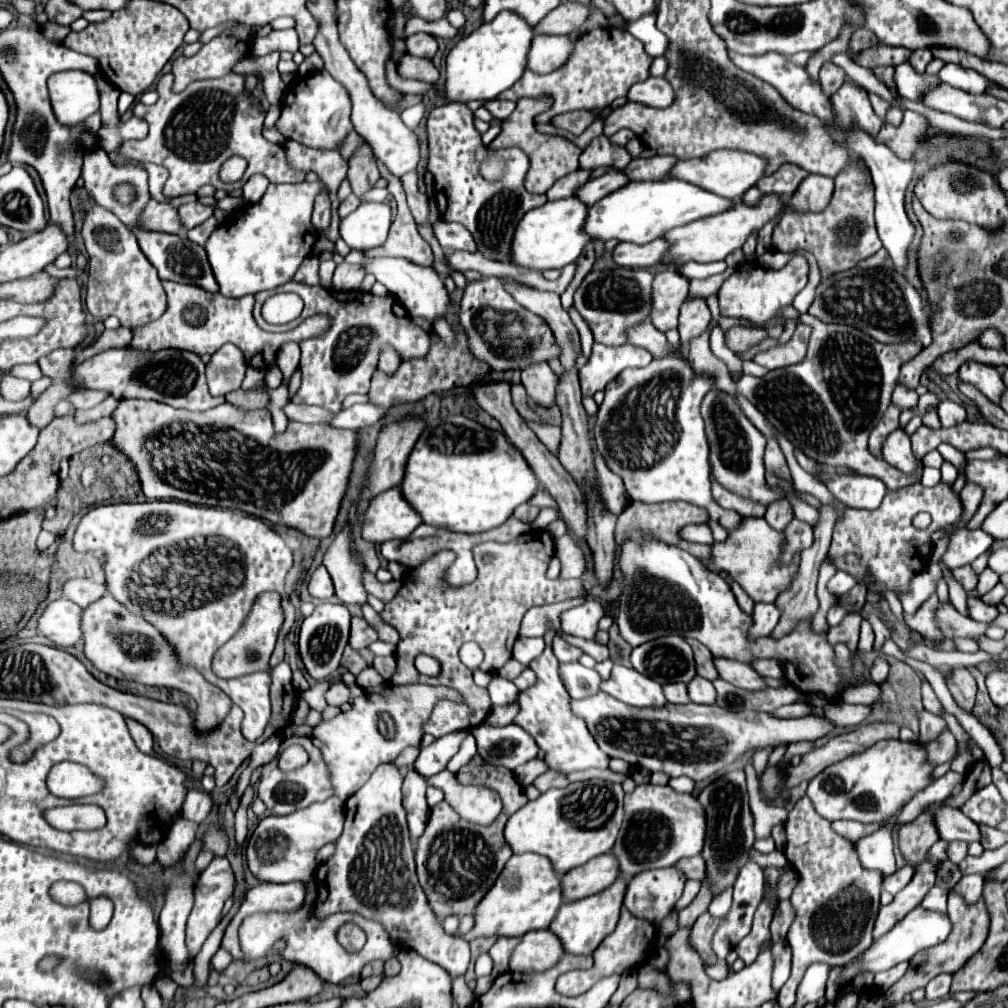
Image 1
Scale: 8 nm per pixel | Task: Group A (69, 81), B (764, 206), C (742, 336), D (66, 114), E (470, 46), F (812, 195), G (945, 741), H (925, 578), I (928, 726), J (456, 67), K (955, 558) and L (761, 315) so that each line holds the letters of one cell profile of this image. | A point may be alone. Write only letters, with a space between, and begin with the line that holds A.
A D
B
C
E J
F
G
H
I
K
L

